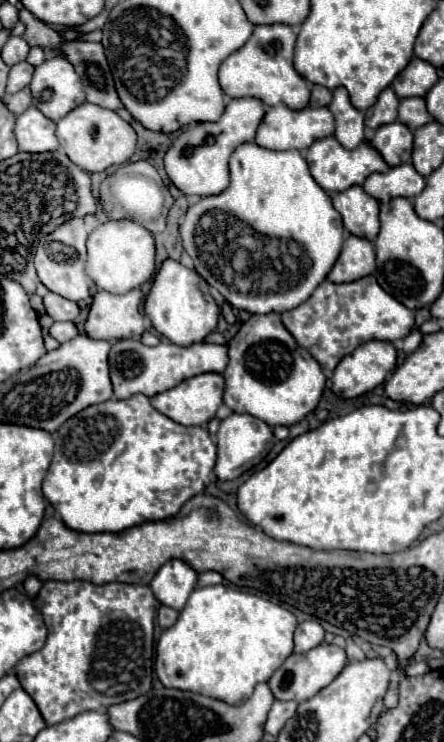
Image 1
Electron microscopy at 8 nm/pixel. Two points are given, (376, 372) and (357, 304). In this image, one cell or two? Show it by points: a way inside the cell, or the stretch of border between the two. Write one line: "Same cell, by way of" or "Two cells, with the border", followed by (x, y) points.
Two cells, with the border (333, 373), (336, 366), (349, 353), (360, 347), (360, 344), (368, 343), (370, 340), (387, 340), (397, 345)

